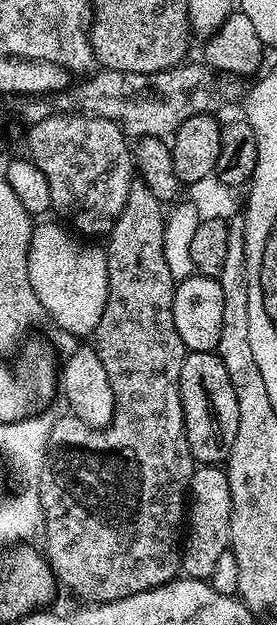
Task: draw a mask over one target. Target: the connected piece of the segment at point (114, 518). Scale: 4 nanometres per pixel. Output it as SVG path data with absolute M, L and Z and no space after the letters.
M142 180L132 181L131 191L121 210L121 216L113 224L111 233L106 235L105 249L108 258L108 300L104 314L93 333L93 347L105 366L107 376L111 372L131 374L123 378L131 378L131 388L141 388L141 466L145 470L145 484L137 492L137 500L133 506L111 510L111 506L103 512L87 512L79 510L79 500L85 502L83 496L87 492L77 492L77 488L67 490L69 486L63 480L63 472L53 472L49 466L38 467L39 503L43 509L42 533L47 533L47 550L45 557L55 573L55 581L63 586L83 604L112 602L133 596L137 592L153 590L167 582L175 581L180 573L181 531L185 526L185 499L188 497L188 482L193 476L197 463L191 455L187 443L187 430L183 426L183 405L179 395L181 380L181 364L188 356L188 349L181 336L177 336L177 324L173 324L173 296L177 279L169 272L169 264L163 255L165 248L164 203L149 192Z

